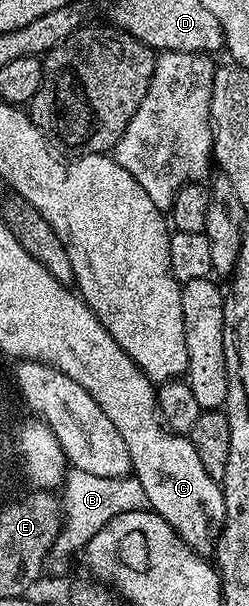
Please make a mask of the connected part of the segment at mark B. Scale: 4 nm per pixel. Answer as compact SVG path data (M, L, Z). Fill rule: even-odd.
M69 467L62 484L63 522L57 538L49 548L45 558L44 569L53 576L69 575L68 568L72 558L86 547L95 534L103 526L120 514L145 511L149 504L144 486L133 476L124 479L99 478L94 474L85 473L79 468Z

